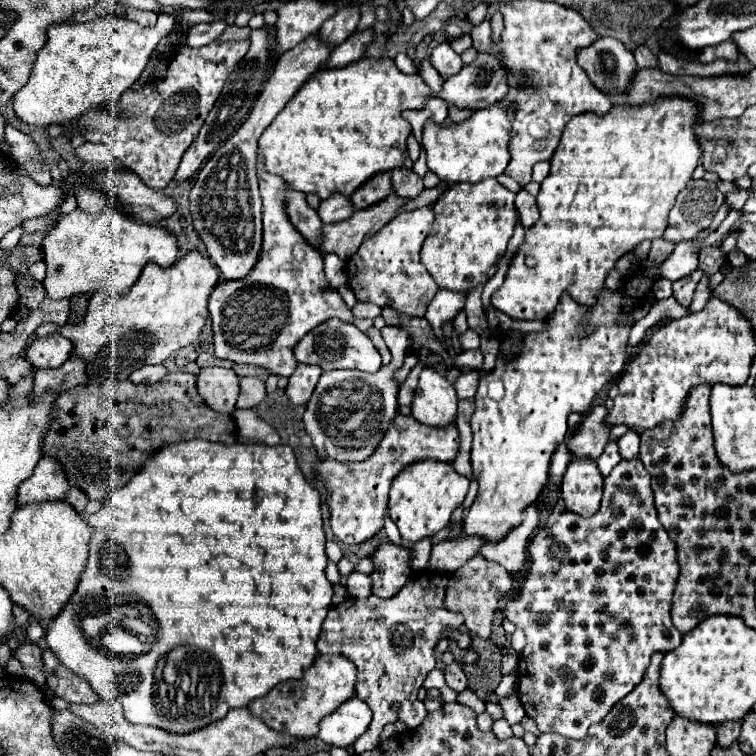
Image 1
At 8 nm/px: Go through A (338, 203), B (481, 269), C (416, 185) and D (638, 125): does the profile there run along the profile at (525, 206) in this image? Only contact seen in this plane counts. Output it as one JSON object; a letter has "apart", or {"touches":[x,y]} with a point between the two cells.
{"A":"apart","B":{"touches":[515,206]},"C":"apart","D":{"touches":[539,214]}}

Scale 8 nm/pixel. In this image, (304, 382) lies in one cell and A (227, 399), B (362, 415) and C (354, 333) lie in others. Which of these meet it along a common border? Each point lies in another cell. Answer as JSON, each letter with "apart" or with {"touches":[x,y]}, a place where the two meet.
{"A":"apart","B":{"touches":[314,388]},"C":{"touches":[311,365]}}

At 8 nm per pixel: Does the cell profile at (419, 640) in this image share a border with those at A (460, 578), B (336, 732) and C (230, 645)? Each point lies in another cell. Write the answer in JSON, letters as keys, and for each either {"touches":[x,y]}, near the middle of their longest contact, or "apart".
{"A":{"touches":[447,607]},"B":{"touches":[371,716]},"C":{"touches":[321,629]}}

